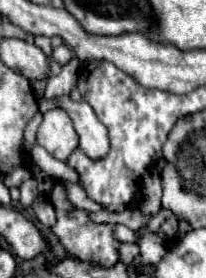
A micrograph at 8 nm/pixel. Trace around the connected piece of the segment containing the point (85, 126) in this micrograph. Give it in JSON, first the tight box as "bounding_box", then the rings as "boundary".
{"bounding_box":[39,96,109,158],"boundary":[[[61,96],[53,100],[39,98],[41,112],[53,108],[61,108],[71,116],[75,130],[79,134],[79,148],[83,152],[87,152],[91,158],[103,158],[103,154],[107,154],[107,146],[109,146],[107,128],[97,120],[95,112],[91,110],[91,106],[87,106],[87,102],[75,102],[69,96]]]}

